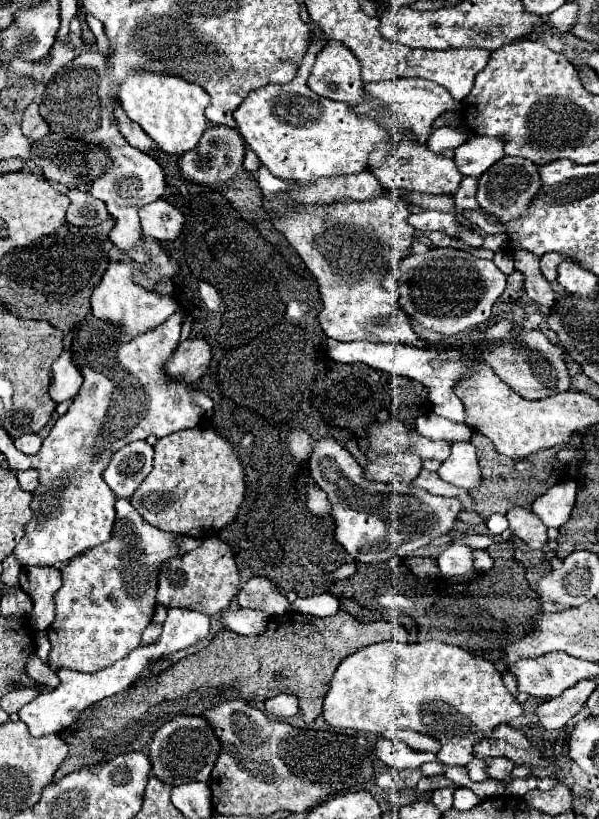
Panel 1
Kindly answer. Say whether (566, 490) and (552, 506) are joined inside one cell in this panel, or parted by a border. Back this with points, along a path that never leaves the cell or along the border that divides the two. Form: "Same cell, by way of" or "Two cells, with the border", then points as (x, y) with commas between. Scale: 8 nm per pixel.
Same cell, by way of (563, 501)

